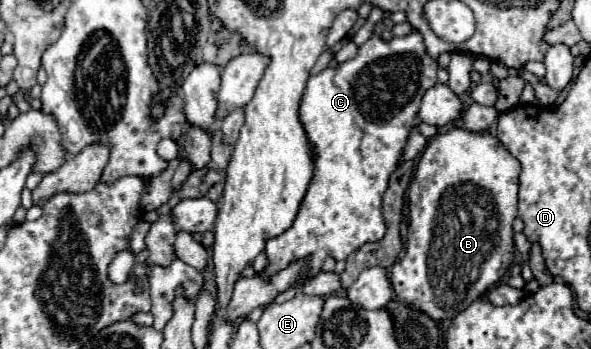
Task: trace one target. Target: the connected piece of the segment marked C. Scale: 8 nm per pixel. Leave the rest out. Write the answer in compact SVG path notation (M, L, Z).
M412 32L402 38L392 38L390 42L372 36L358 48L356 58L334 68L326 68L316 76L310 76L300 100L298 114L306 138L312 146L314 176L300 202L300 210L292 226L280 236L266 242L264 254L268 258L268 266L260 272L262 278L278 274L296 260L308 260L306 272L300 274L294 284L304 286L322 272L322 264L328 256L332 256L334 260L346 260L358 246L382 238L382 234L386 232L386 226L382 222L382 194L388 186L390 174L398 166L410 128L416 124L422 94L436 84L436 72L438 62L426 54L422 36L418 32Z

